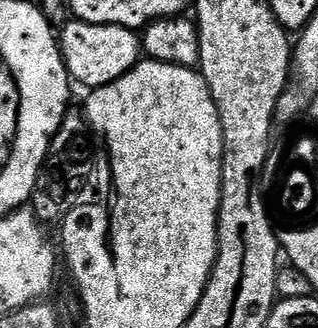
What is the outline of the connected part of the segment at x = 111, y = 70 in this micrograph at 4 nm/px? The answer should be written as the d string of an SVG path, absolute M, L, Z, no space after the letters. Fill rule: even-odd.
M80 20L66 21L59 30L61 59L65 61L65 70L70 79L81 86L96 88L106 86L119 80L127 72L136 68L142 61L143 47L138 31L129 30L126 26L111 24L91 24Z

